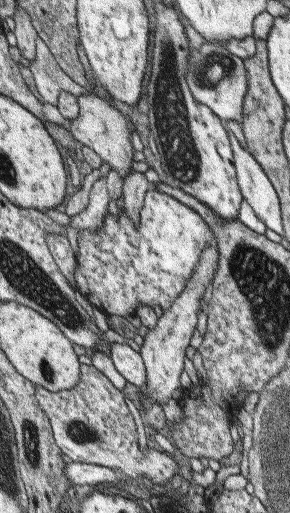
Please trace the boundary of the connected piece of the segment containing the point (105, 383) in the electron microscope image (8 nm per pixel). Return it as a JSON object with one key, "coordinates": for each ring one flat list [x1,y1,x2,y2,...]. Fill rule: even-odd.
{"coordinates":[[82,364,81,384,69,391,51,392,44,386,36,386,36,397,39,399,42,409,52,422,54,437,62,452,75,462,96,464,109,468,121,470,129,482,138,482,139,476,145,476,155,484,165,484,169,482,175,474,184,478,184,490,188,490,187,485,191,480,191,469,184,462,177,462,174,458,169,458,165,453,147,448,145,451,139,450,137,443,137,426,133,420,133,414,125,402,123,392,119,390,113,382,95,366]]}

